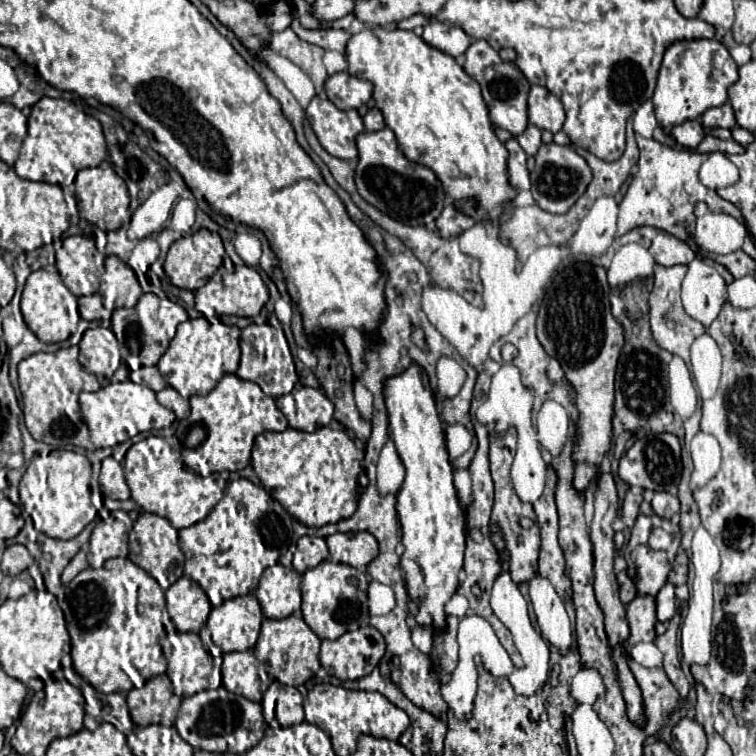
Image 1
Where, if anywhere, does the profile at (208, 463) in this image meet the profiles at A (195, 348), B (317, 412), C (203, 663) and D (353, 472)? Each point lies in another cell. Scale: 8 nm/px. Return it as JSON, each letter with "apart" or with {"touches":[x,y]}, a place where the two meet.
{"A":{"touches":[213,388]},"B":{"touches":[282,413]},"C":"apart","D":{"touches":[263,432]}}

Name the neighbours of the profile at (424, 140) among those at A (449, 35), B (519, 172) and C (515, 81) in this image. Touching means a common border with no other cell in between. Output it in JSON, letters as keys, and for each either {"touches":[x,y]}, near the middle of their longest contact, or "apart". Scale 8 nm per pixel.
{"A":{"touches":[437,48]},"B":{"touches":[506,168]},"C":{"touches":[480,92]}}

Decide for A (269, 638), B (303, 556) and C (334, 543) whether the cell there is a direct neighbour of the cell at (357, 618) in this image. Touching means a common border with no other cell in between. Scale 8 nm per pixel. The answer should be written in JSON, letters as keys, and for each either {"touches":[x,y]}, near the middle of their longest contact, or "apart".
{"A":{"touches":[310,627]},"B":{"touches":[314,566]},"C":{"touches":[346,564]}}

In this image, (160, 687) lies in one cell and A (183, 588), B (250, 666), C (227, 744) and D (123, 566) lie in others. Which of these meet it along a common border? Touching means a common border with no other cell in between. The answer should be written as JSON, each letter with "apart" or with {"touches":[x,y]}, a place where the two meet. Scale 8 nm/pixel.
{"A":"apart","B":"apart","C":{"touches":[177,711]},"D":{"touches":[145,682]}}

